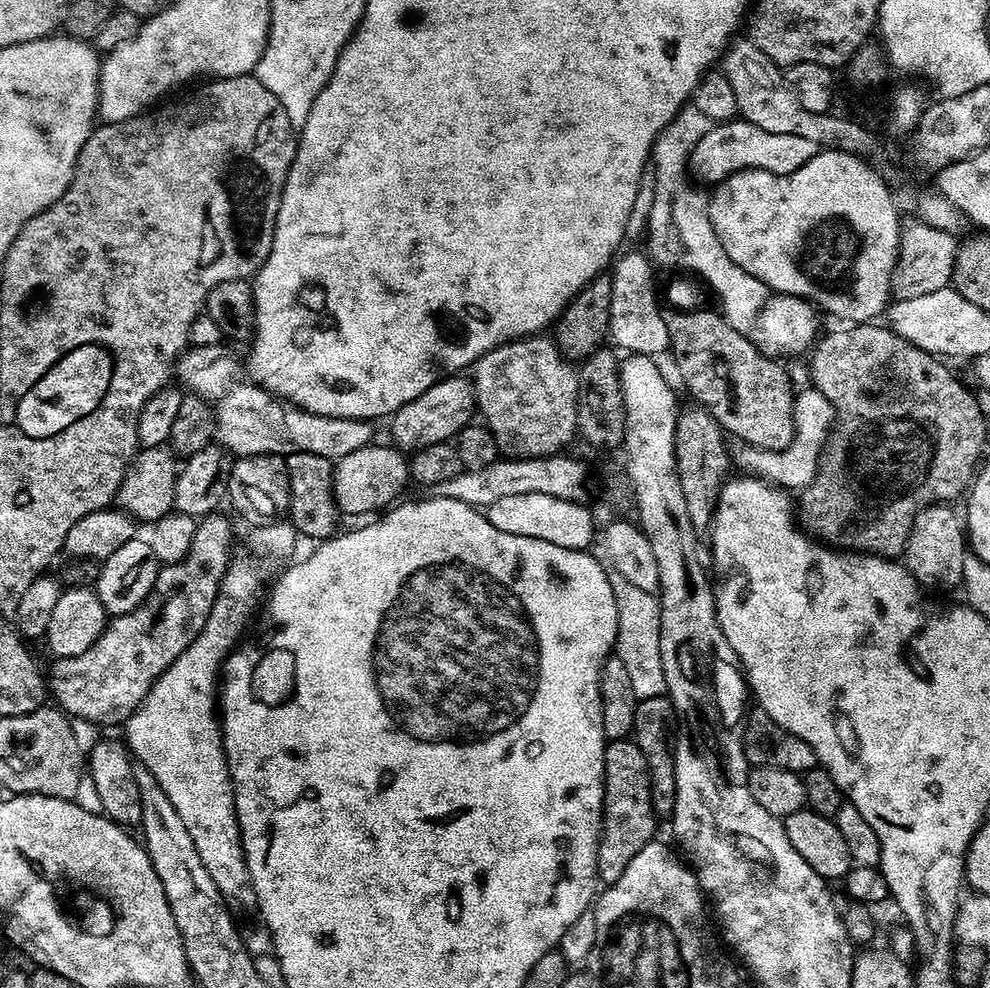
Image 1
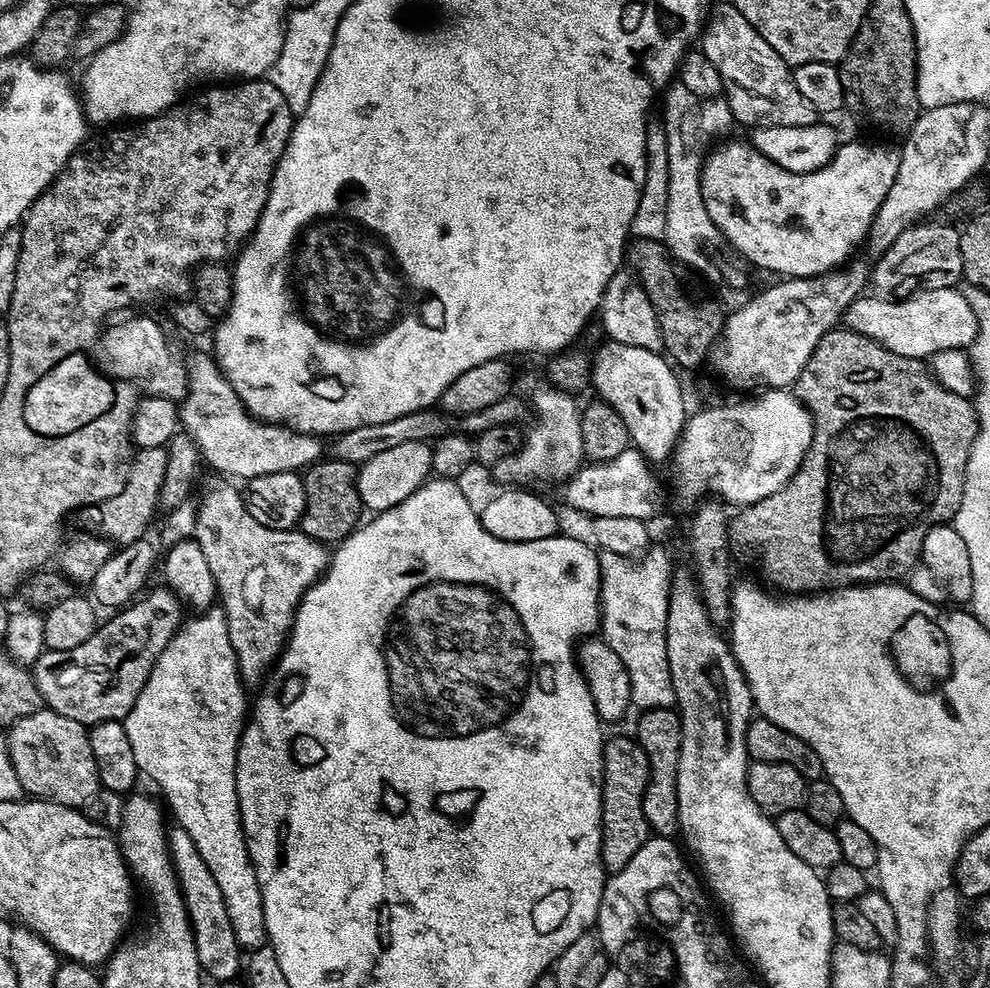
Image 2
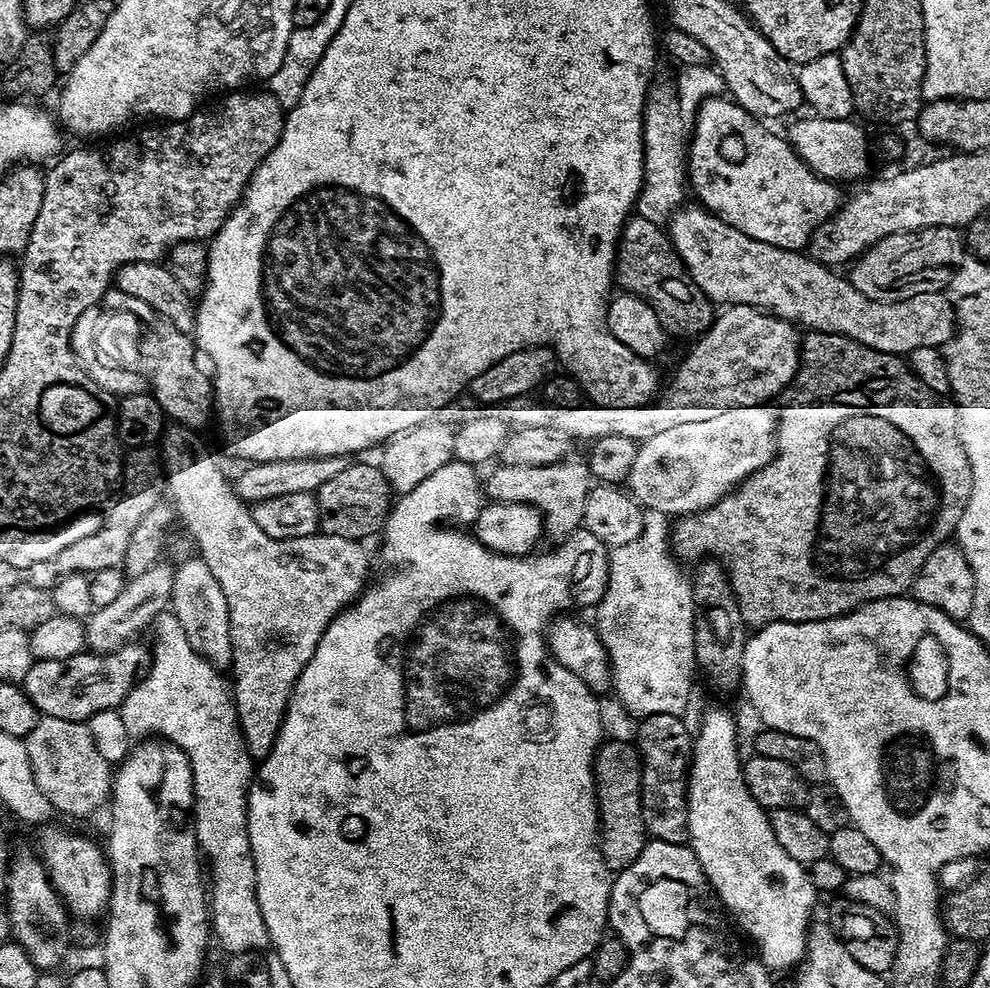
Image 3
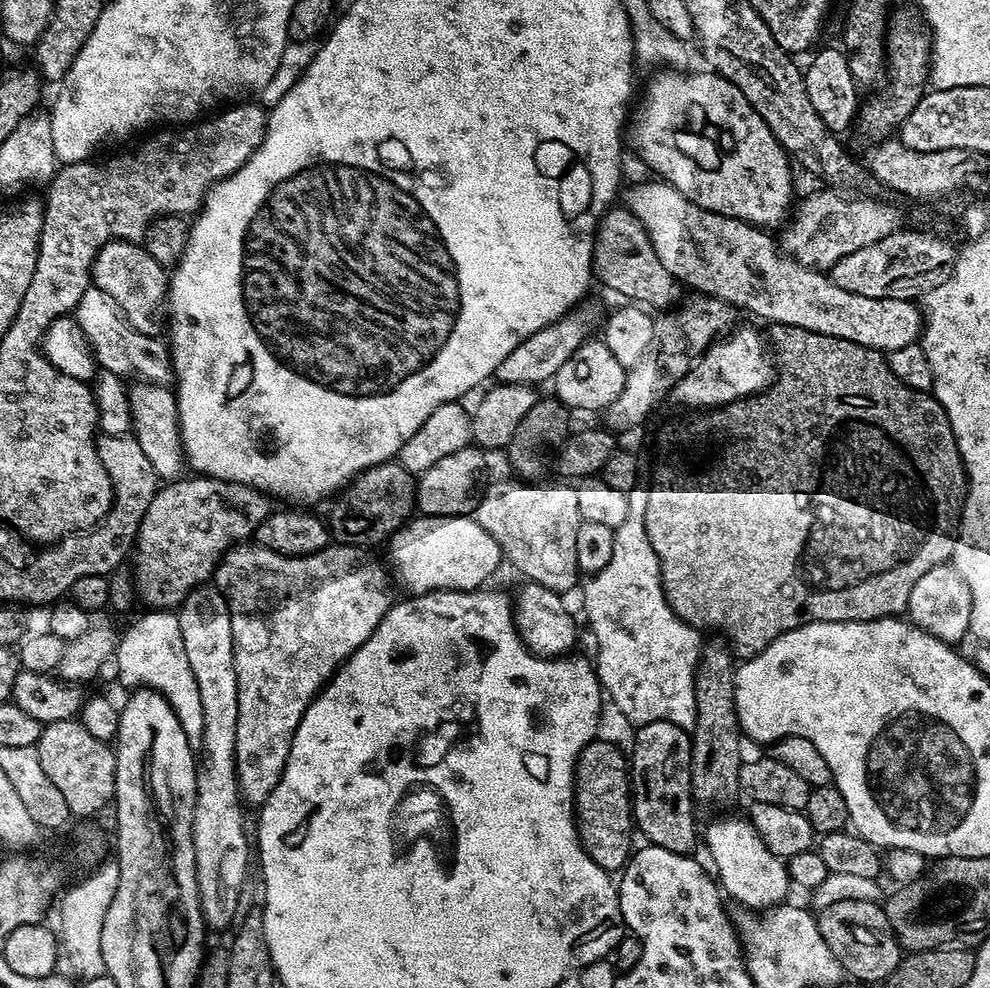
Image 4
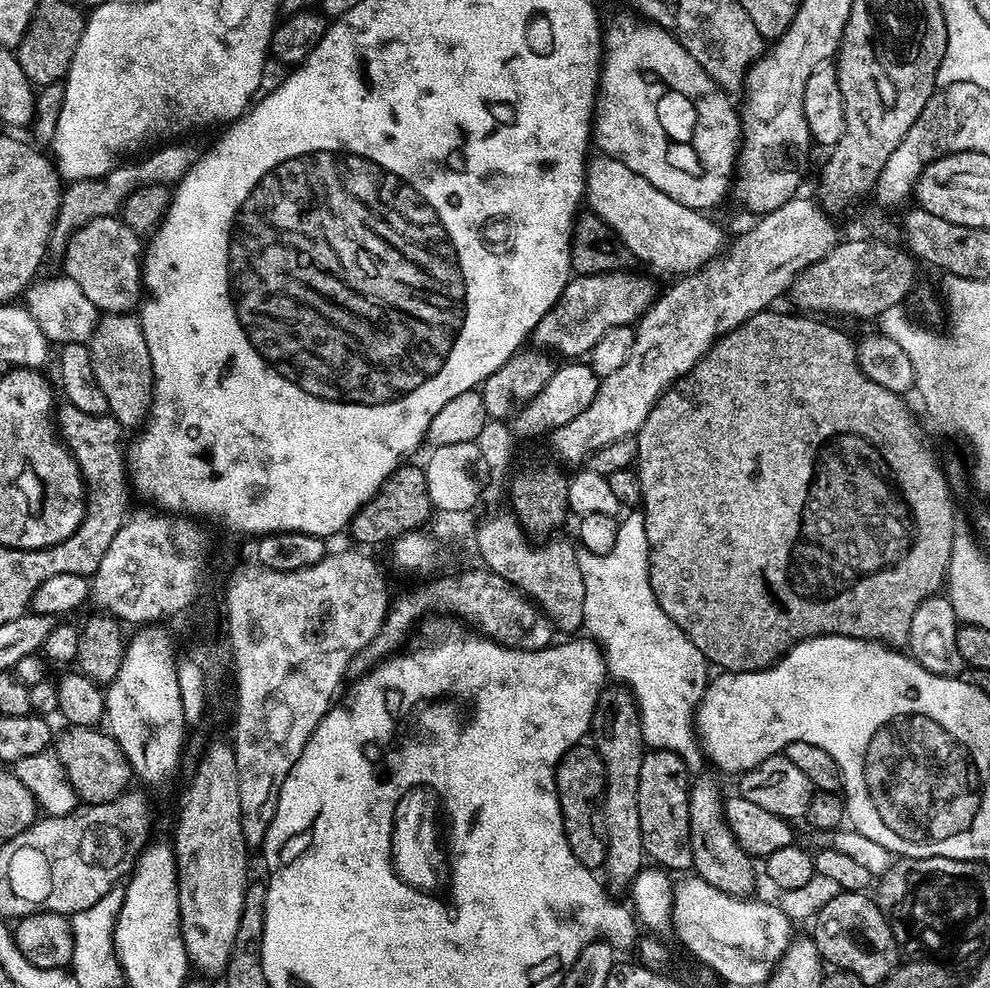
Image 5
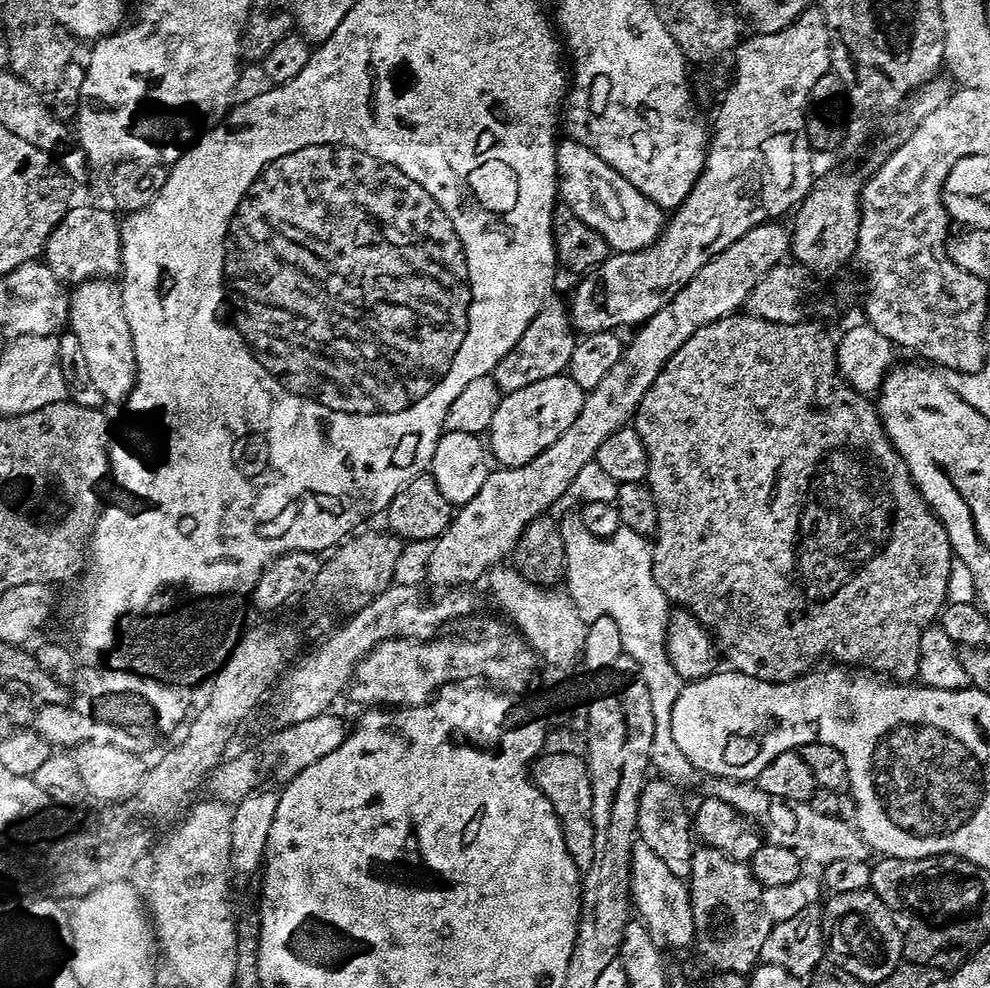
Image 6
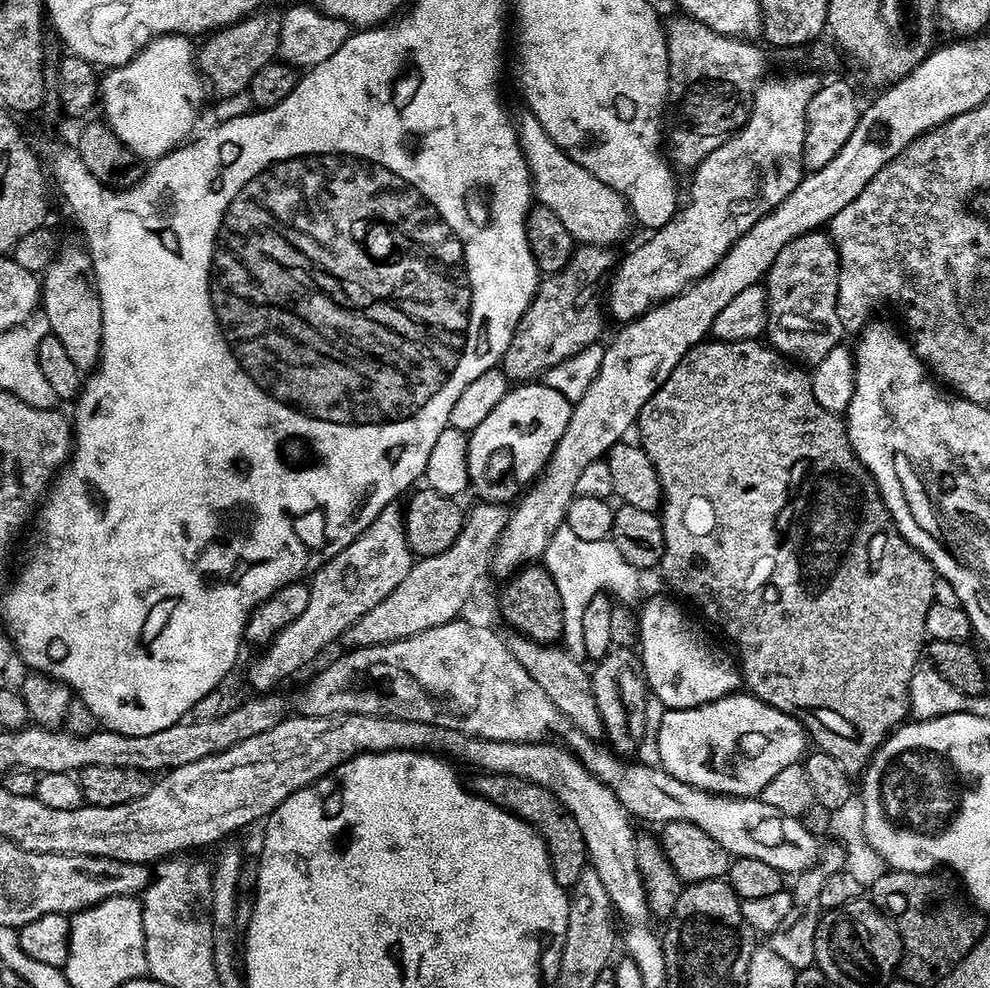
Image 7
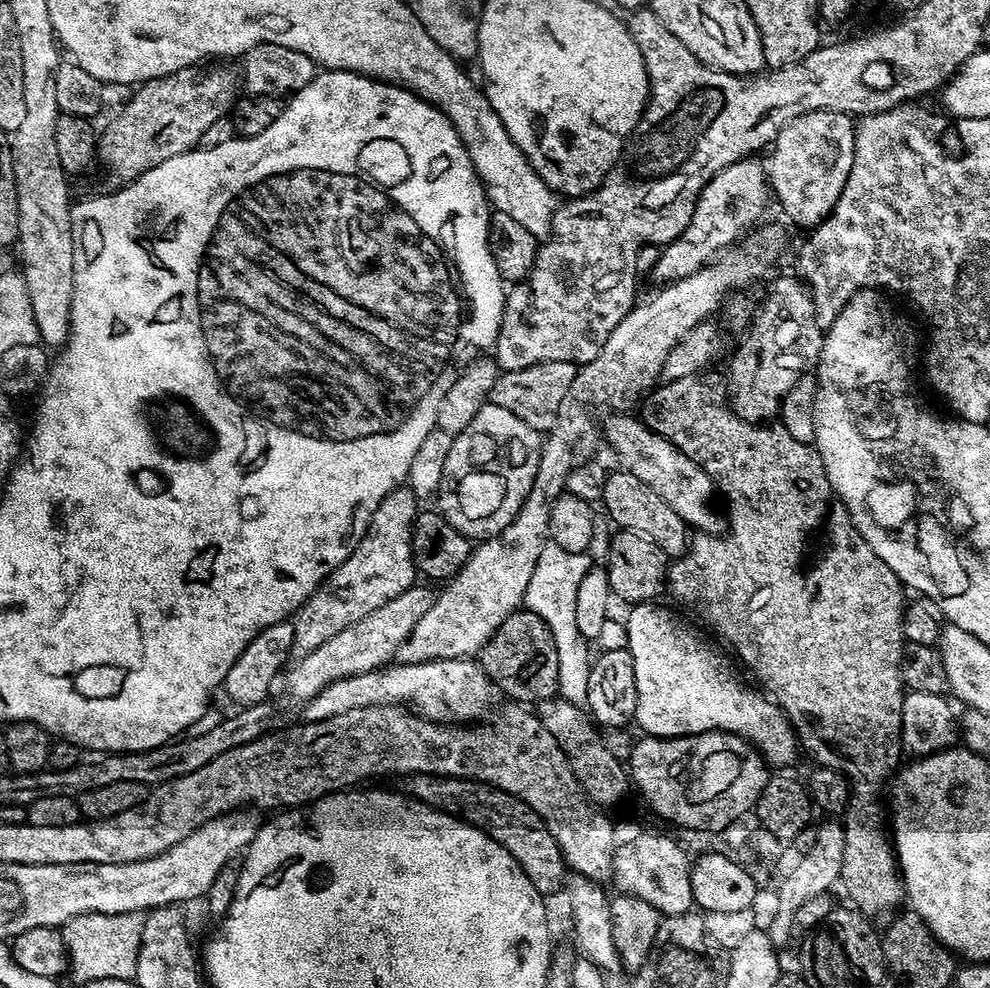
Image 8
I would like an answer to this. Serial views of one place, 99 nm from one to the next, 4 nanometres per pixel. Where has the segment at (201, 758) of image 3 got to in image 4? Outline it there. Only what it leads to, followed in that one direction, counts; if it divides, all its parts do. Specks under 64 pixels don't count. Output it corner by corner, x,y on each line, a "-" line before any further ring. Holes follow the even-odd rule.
148,610
145,611
145,616
140,616
132,625
129,626
126,632
119,637
119,644
116,647
114,655
114,665
120,671
120,680
128,687
128,690
136,690
143,686
145,689
158,692
166,698
166,702
170,704
174,710
174,714
178,716
178,722
182,722
182,730
186,730
189,740
199,742
204,736
204,719
202,718
202,697
198,694
198,682
194,682
194,670
190,670
190,661
186,659
186,646
182,646
182,626
180,625
180,617
172,610

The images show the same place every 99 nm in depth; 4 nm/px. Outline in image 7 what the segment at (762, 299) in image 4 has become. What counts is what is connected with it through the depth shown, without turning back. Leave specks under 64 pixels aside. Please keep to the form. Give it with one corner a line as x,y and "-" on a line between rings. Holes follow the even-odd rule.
521,112
520,120
518,116
518,137
524,161
528,165
528,175
535,199
557,216
562,226
572,235
573,241
584,246
613,246
612,244
618,243
628,232
628,220
630,224
628,201
604,182
598,182
598,178
594,178
582,166
571,160
542,130
542,124
533,112

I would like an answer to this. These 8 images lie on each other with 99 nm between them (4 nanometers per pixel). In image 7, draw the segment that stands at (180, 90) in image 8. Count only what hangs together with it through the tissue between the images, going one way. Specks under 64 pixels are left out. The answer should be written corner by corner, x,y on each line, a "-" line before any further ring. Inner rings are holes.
261,10
243,17
238,23
228,25
227,28
219,29
214,32
203,46
197,49
197,69
208,77
209,87
217,93
217,97
226,97
236,95
240,92
247,91
254,75
262,66
271,63
279,53
280,47
280,21
278,16
270,14
271,12

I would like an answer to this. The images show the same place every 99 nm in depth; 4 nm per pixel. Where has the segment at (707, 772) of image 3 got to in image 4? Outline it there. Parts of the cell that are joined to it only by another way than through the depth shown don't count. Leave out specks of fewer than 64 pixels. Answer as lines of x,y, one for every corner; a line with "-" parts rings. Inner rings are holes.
724,816
714,821
705,832
703,829
702,840
708,843
708,856
716,867
719,887
744,904
740,906
748,910
767,910
789,899
788,865
768,849
766,842
762,842
751,820

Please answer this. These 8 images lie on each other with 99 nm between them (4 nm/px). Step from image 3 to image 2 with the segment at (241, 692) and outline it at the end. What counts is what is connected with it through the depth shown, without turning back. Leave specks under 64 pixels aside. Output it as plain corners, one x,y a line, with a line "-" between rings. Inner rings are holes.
228,482
220,483
224,484
214,485
201,498
200,509
197,512
195,509
194,538
202,546
202,554
206,554
210,574
214,574
216,579
218,600
228,623
230,646
234,646
241,681
259,681
279,661
292,630
292,621
296,618
296,607
300,605
305,592
324,575
324,570
330,563
330,552
329,549
324,549
327,547
321,541
311,540
299,530
287,532
262,526
262,522
257,522
250,515
250,510
246,510
241,489
231,488
228,485
231,483

